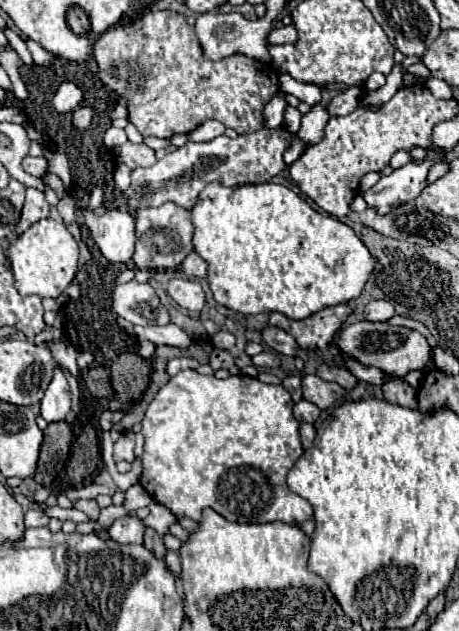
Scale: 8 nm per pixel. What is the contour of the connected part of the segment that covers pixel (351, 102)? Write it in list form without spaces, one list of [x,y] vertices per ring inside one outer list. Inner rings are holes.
[[[352,85],[346,91],[338,93],[332,99],[332,103],[328,105],[330,115],[348,115],[348,113],[352,113],[360,103],[360,95],[362,95],[362,87],[360,85]]]

